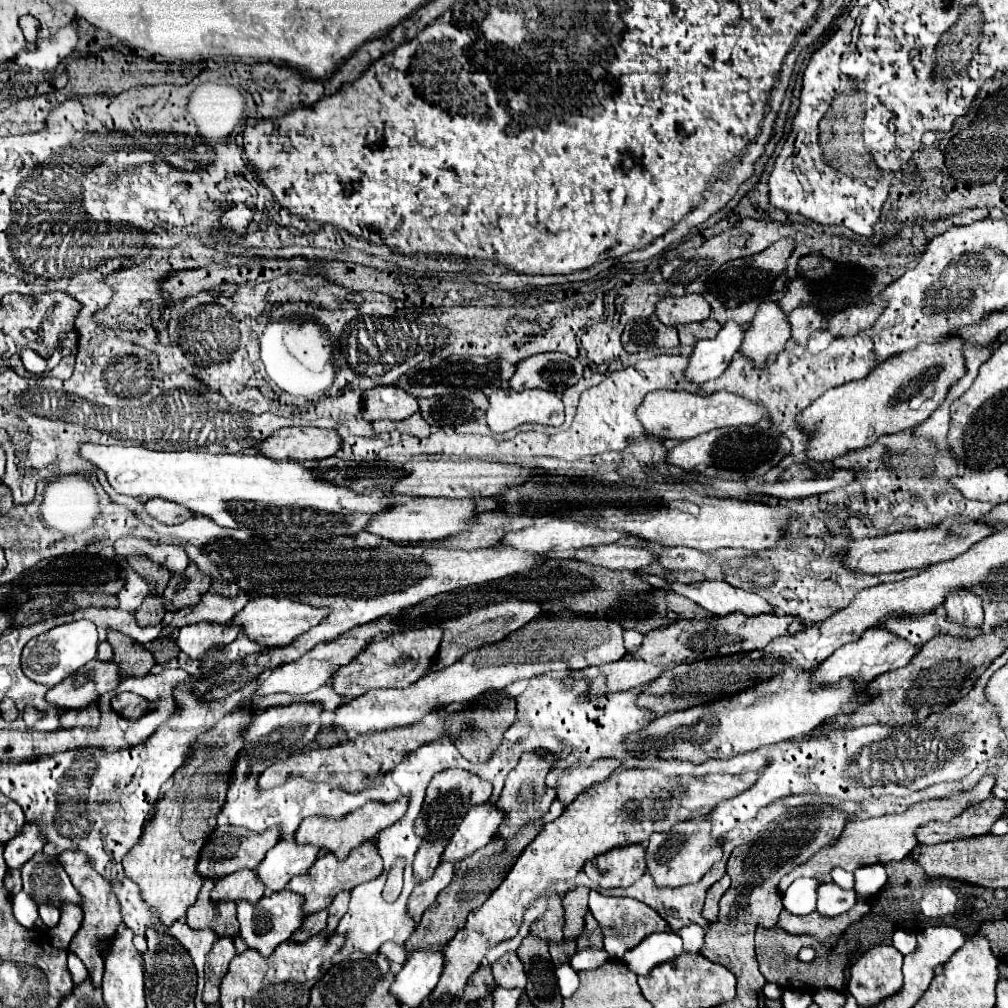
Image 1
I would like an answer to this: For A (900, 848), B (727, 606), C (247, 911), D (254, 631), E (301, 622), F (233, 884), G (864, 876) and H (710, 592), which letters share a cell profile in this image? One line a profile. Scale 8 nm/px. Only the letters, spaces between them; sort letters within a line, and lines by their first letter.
A
B H
C
D E
F
G

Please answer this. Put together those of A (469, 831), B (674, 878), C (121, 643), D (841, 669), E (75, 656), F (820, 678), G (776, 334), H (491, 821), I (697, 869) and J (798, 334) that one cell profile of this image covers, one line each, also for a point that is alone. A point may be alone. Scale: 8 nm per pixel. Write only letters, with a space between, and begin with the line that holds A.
A H
B I
C
D F
E
G
J

